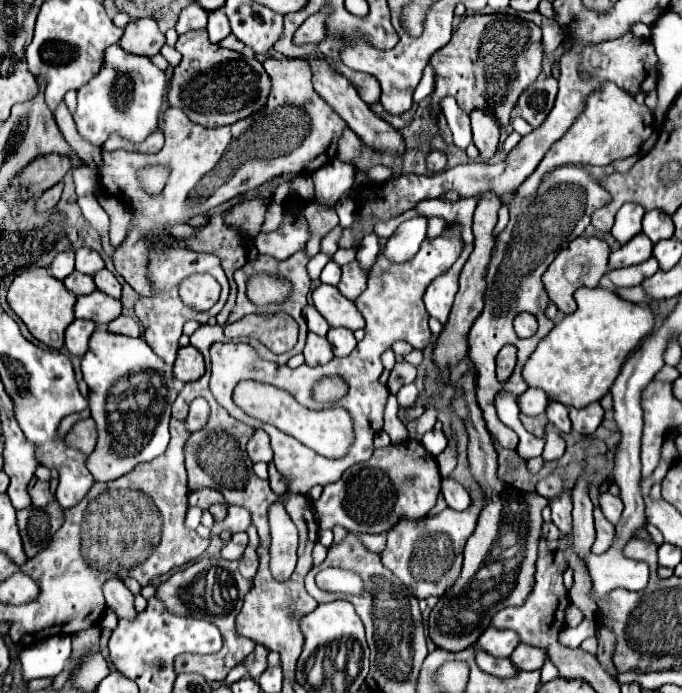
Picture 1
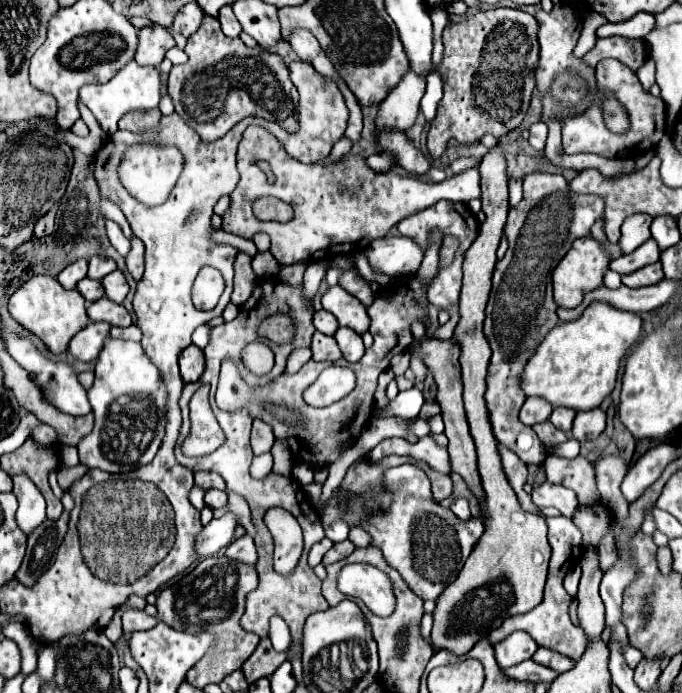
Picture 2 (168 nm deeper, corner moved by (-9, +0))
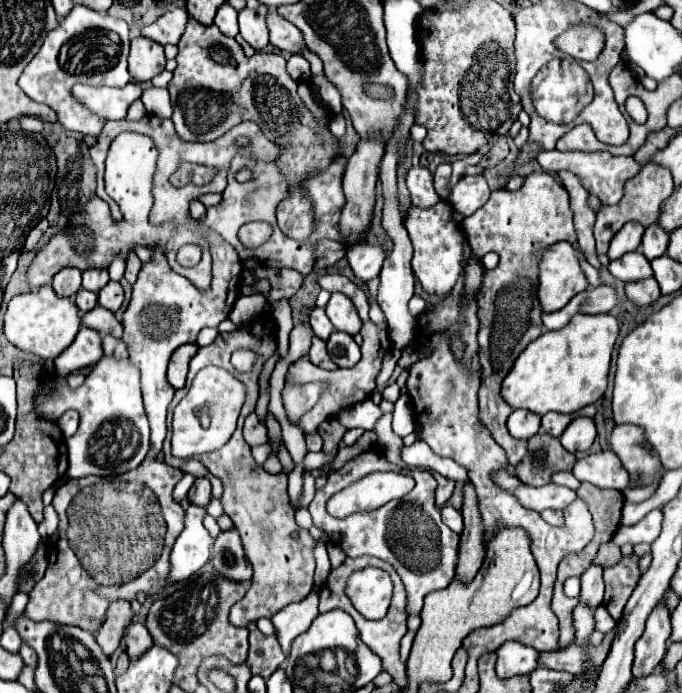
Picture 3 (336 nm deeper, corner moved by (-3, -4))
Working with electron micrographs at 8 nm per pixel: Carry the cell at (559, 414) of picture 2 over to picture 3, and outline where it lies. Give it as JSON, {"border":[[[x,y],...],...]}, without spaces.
{"border":[[[546,413],[542,417],[542,429],[548,435],[560,437],[564,433],[564,429],[568,427],[568,423],[572,421],[572,415],[564,415],[564,413]]]}

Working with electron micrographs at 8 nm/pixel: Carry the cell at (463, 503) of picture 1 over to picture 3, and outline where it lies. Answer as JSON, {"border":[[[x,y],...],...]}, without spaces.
{"border":[[[444,507],[442,509],[442,521],[454,531],[454,533],[460,533],[464,529],[462,525],[462,513],[456,511],[454,507]]]}

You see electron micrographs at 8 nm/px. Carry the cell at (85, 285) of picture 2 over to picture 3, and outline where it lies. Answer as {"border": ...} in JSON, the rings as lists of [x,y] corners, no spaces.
{"border":[[[80,289],[80,291],[76,293],[76,307],[78,307],[82,313],[94,309],[96,305],[98,305],[98,297],[96,297],[96,293],[86,291],[86,289]]]}

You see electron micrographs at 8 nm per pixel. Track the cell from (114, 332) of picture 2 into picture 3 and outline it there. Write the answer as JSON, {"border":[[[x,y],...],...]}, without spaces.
{"border":[[[106,335],[102,339],[102,343],[104,343],[104,355],[112,355],[116,359],[126,359],[128,357],[128,351],[126,351],[126,345],[124,345],[122,339]]]}

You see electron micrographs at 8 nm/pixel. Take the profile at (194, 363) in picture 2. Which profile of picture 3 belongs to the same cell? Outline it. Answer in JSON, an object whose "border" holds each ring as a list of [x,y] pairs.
{"border":[[[190,343],[190,345],[182,345],[178,347],[178,351],[174,351],[174,355],[170,357],[168,363],[168,381],[174,389],[182,389],[186,383],[186,373],[188,373],[188,363],[190,359],[196,355],[198,345]]]}

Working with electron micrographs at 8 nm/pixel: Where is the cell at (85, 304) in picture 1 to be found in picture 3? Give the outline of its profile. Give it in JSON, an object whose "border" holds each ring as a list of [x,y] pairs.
{"border":[[[96,305],[90,313],[82,315],[82,323],[94,331],[98,331],[100,335],[114,335],[114,337],[122,337],[122,323],[114,317],[112,311]]]}

